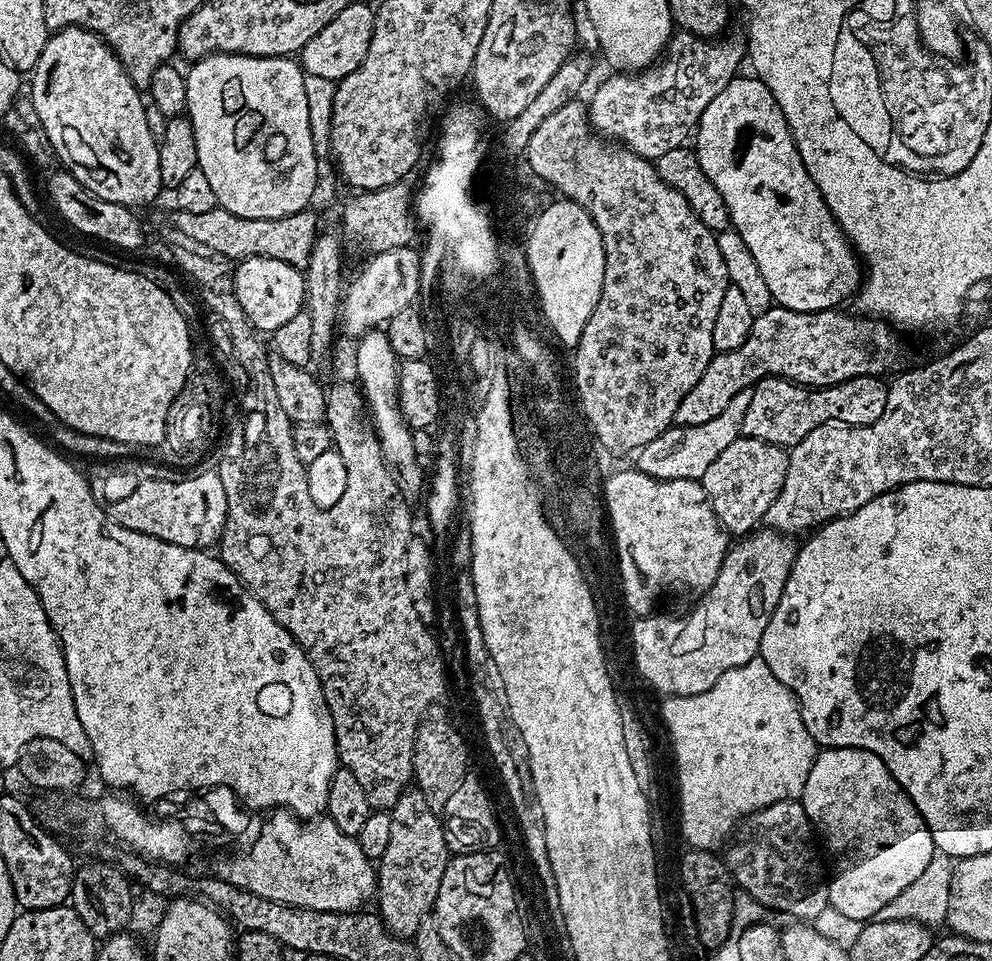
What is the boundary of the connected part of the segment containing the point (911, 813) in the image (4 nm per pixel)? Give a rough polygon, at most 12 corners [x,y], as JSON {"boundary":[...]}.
{"boundary":[[861,748],[817,751],[802,803],[830,907],[868,922],[938,851]]}

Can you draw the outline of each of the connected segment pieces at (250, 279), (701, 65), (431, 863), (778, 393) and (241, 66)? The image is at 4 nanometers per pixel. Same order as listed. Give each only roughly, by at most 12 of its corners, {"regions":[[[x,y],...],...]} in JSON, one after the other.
{"regions":[[[278,258],[235,265],[238,302],[257,333],[305,307],[305,273]],[[677,31],[596,88],[590,123],[656,161],[737,79],[728,48]],[[420,791],[390,811],[378,915],[411,938],[435,909],[450,853]],[[767,376],[742,433],[791,446],[823,424],[872,424],[889,385],[809,388]],[[213,54],[186,115],[217,205],[305,211],[316,189],[303,67]]]}

